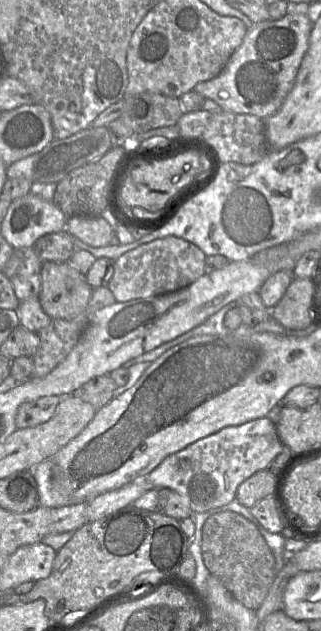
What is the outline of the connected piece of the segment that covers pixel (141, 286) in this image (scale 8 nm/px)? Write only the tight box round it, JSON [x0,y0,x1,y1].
[107,236,206,302]

